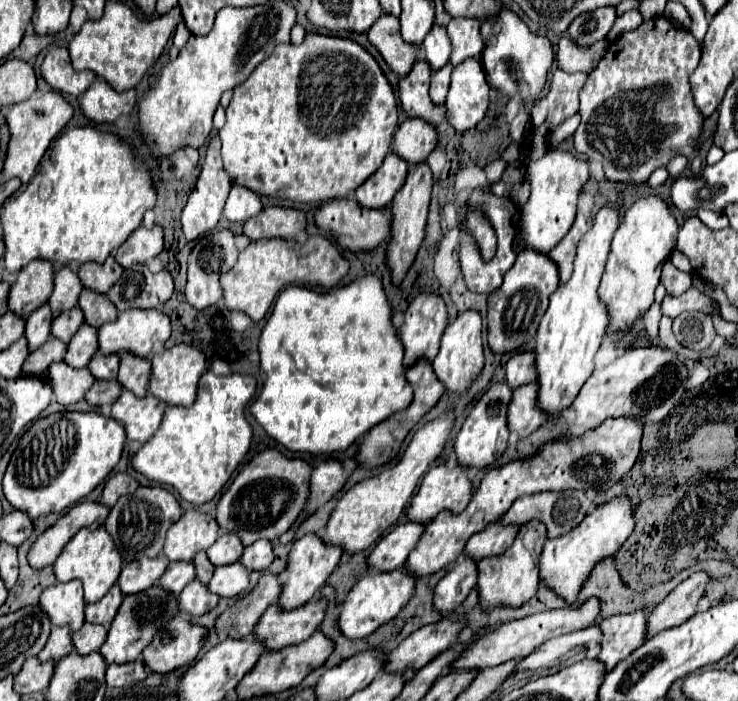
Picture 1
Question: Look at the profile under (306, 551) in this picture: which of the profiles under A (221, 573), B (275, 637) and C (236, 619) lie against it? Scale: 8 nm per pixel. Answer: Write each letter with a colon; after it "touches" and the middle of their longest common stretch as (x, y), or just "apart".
A: apart
B: touches (295, 607)
C: touches (281, 593)

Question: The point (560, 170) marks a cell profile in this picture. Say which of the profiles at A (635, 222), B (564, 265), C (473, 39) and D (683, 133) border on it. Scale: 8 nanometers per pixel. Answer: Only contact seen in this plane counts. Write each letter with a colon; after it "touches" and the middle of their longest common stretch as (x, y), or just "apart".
A: apart
B: touches (566, 234)
C: apart
D: touches (581, 156)

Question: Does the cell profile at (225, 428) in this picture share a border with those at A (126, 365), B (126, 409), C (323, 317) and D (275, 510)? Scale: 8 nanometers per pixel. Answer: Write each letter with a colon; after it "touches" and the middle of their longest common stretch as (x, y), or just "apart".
A: apart
B: touches (159, 426)
C: touches (255, 395)
D: touches (230, 480)

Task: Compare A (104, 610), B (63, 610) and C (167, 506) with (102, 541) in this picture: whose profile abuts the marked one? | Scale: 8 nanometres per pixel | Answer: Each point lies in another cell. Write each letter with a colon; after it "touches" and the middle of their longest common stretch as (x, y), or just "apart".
A: touches (103, 595)
B: touches (82, 586)
C: touches (114, 543)

